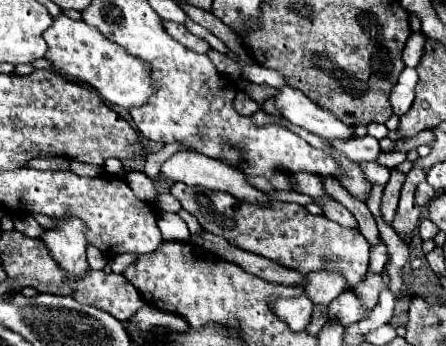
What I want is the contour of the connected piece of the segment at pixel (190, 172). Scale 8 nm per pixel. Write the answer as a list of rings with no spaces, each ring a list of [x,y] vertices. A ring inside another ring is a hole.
[[[182,150],[182,152],[176,152],[174,156],[170,156],[166,162],[162,162],[160,166],[160,172],[162,176],[166,176],[168,180],[172,182],[184,182],[184,184],[190,184],[190,186],[202,186],[202,188],[212,188],[212,190],[222,190],[222,192],[228,192],[232,196],[238,196],[240,200],[248,200],[248,202],[254,202],[254,204],[264,204],[264,202],[270,202],[270,198],[252,188],[244,174],[238,172],[236,168],[230,168],[228,164],[220,162],[220,160],[214,160],[210,156],[202,156],[194,150]]]

